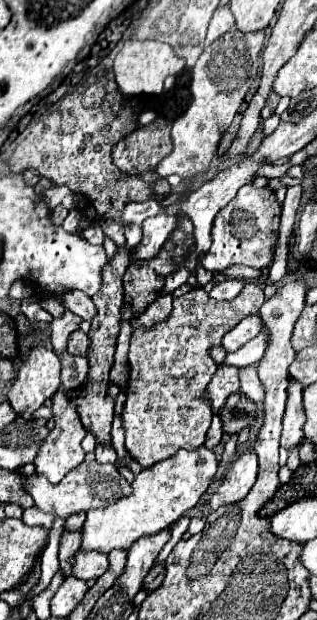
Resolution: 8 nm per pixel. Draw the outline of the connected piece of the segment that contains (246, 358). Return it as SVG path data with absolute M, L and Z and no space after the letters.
M261 331L255 339L251 339L251 343L243 345L241 349L237 349L233 353L227 353L227 357L223 359L221 365L227 365L227 367L255 365L263 357L265 349L267 349L267 331Z

